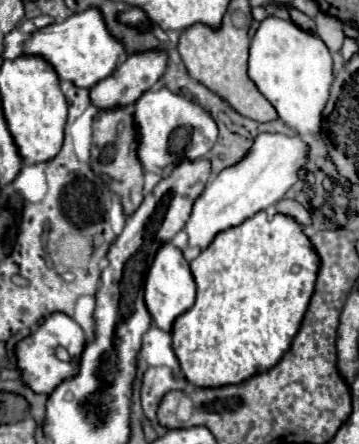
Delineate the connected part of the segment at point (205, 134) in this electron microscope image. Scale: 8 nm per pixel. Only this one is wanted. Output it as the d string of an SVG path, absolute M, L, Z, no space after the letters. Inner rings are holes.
M151 88L147 90L135 104L135 112L133 112L135 124L137 124L137 140L139 140L139 148L137 148L137 156L143 164L145 172L155 172L161 176L169 176L171 170L177 166L177 162L181 160L197 160L209 154L209 150L213 148L213 144L217 142L219 130L217 124L211 116L209 110L201 108L197 102L187 100L181 94L171 92L169 88ZM177 128L189 128L191 130L191 140L185 144L185 148L181 148L179 152L169 152L169 142L171 142L171 134Z

